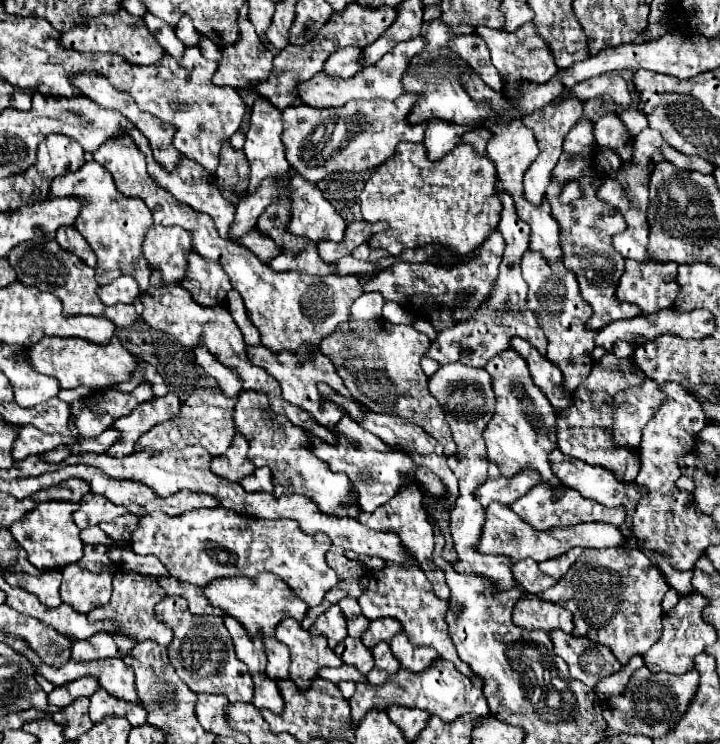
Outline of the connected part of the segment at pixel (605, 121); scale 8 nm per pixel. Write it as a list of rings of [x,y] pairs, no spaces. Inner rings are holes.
[[[606,114],[594,122],[594,138],[598,146],[618,150],[622,164],[632,162],[632,136],[628,134],[624,122],[616,114]]]

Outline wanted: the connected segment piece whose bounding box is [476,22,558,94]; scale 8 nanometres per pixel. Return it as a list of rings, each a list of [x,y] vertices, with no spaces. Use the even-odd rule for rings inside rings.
[[[526,22],[522,30],[514,30],[506,34],[506,30],[490,30],[488,26],[478,26],[476,32],[486,40],[490,52],[492,52],[492,64],[498,68],[502,84],[506,94],[514,94],[514,82],[518,78],[526,78],[526,82],[548,82],[556,72],[554,58],[550,58],[550,48],[538,34],[534,34],[534,22]]]

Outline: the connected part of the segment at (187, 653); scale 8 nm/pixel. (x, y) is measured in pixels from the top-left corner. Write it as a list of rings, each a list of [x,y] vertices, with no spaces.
[[[166,596],[160,604],[156,604],[156,618],[174,632],[174,638],[168,646],[168,658],[192,692],[224,694],[230,702],[250,702],[254,696],[252,678],[246,670],[246,664],[236,658],[230,634],[220,616],[190,614],[188,602],[184,598]]]

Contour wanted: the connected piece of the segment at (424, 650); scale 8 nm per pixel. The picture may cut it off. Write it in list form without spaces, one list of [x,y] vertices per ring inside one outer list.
[[[398,632],[390,640],[390,646],[392,646],[392,652],[396,654],[396,658],[402,662],[402,666],[412,672],[422,672],[438,656],[438,652],[432,646],[414,646],[412,642],[408,642],[404,632]]]

